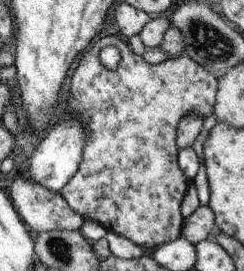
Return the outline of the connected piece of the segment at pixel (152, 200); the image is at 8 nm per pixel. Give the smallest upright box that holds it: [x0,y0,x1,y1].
[57,35,218,252]

